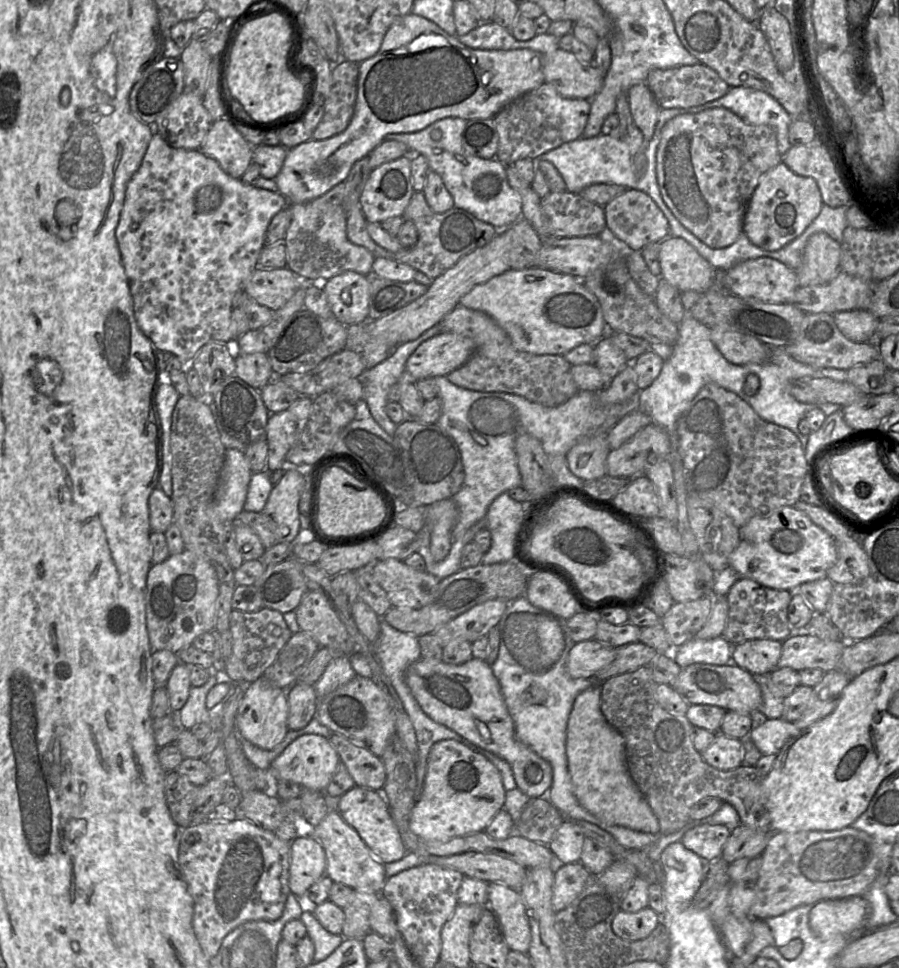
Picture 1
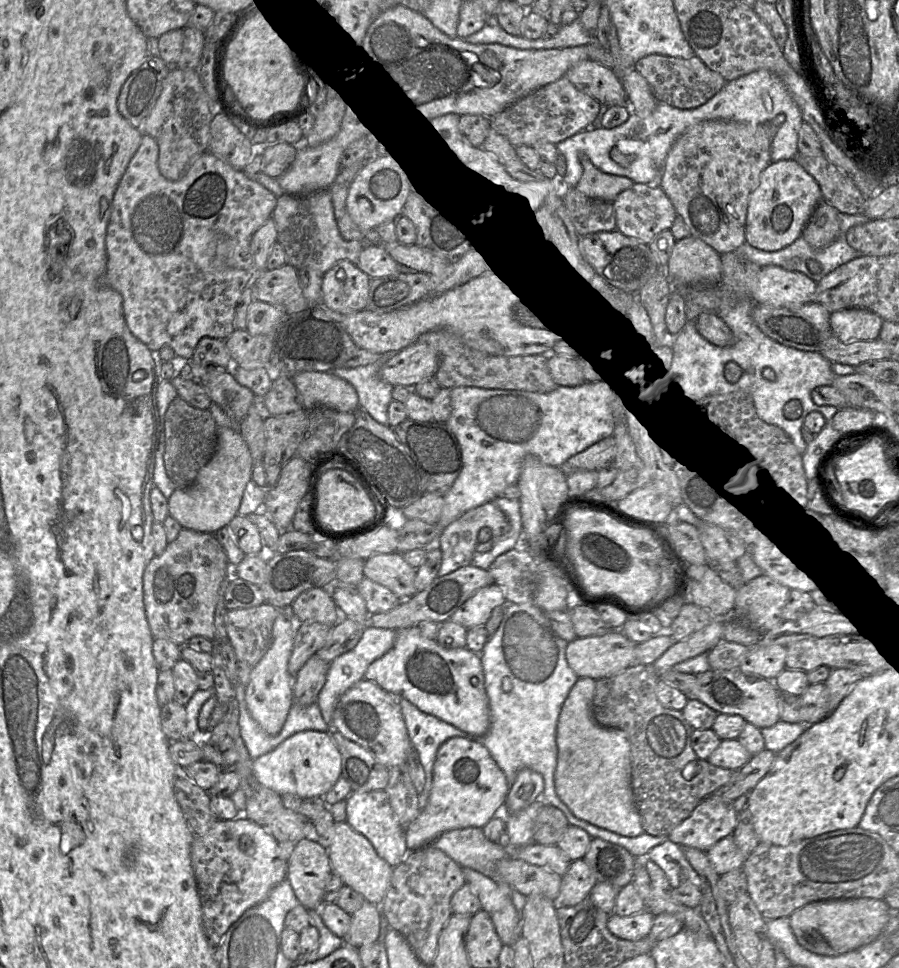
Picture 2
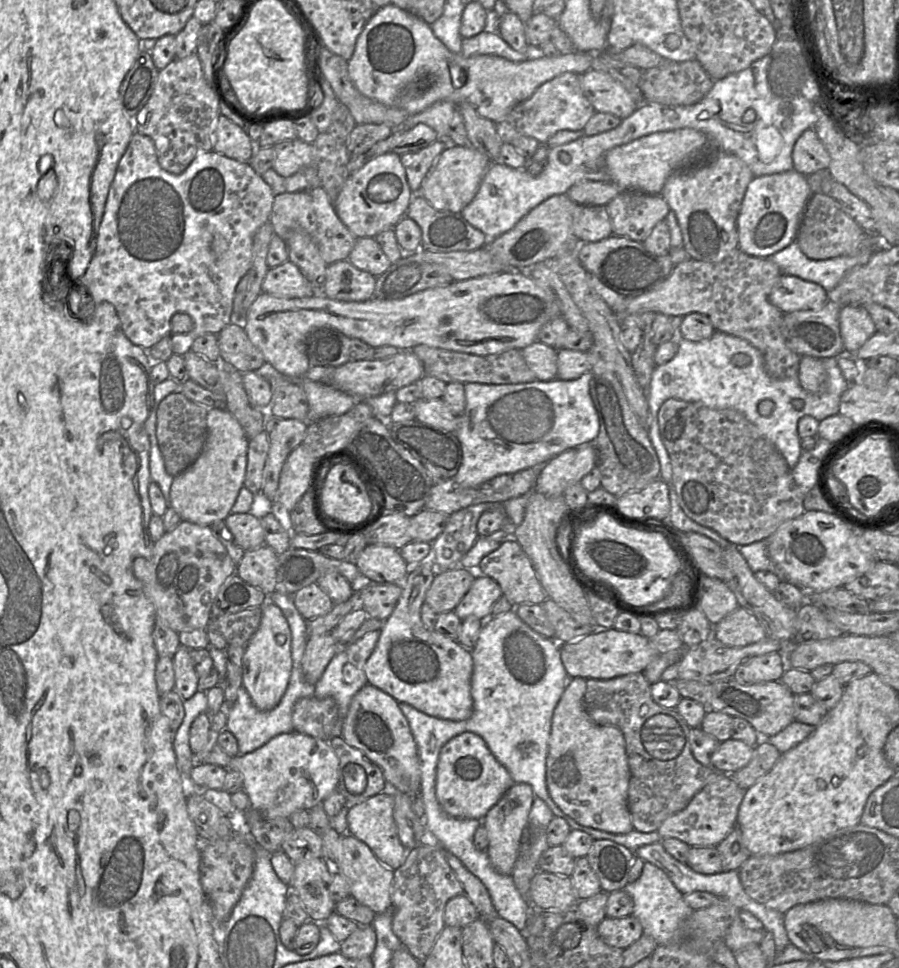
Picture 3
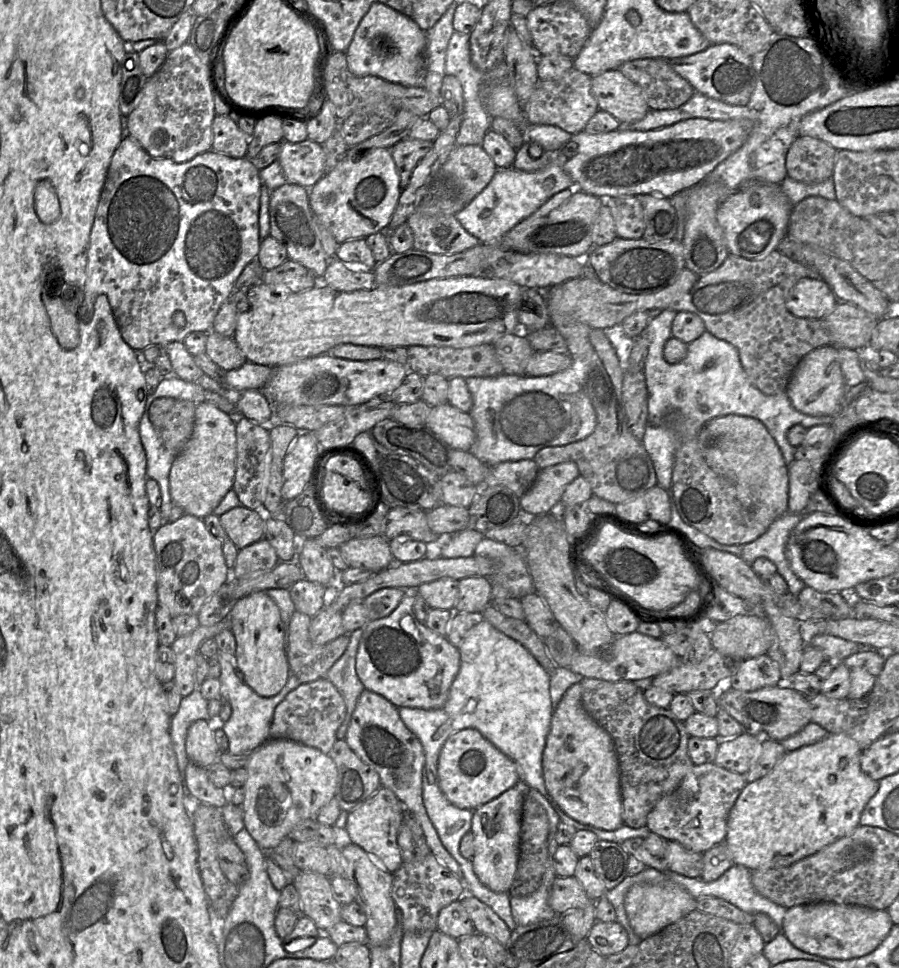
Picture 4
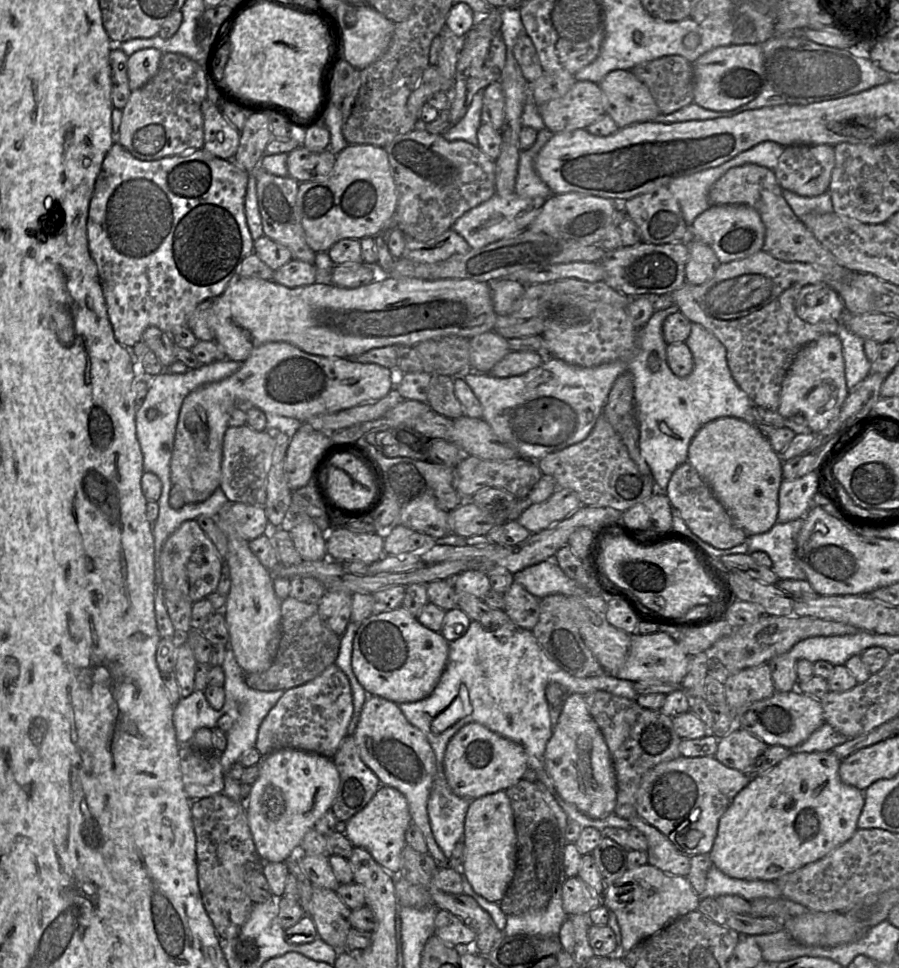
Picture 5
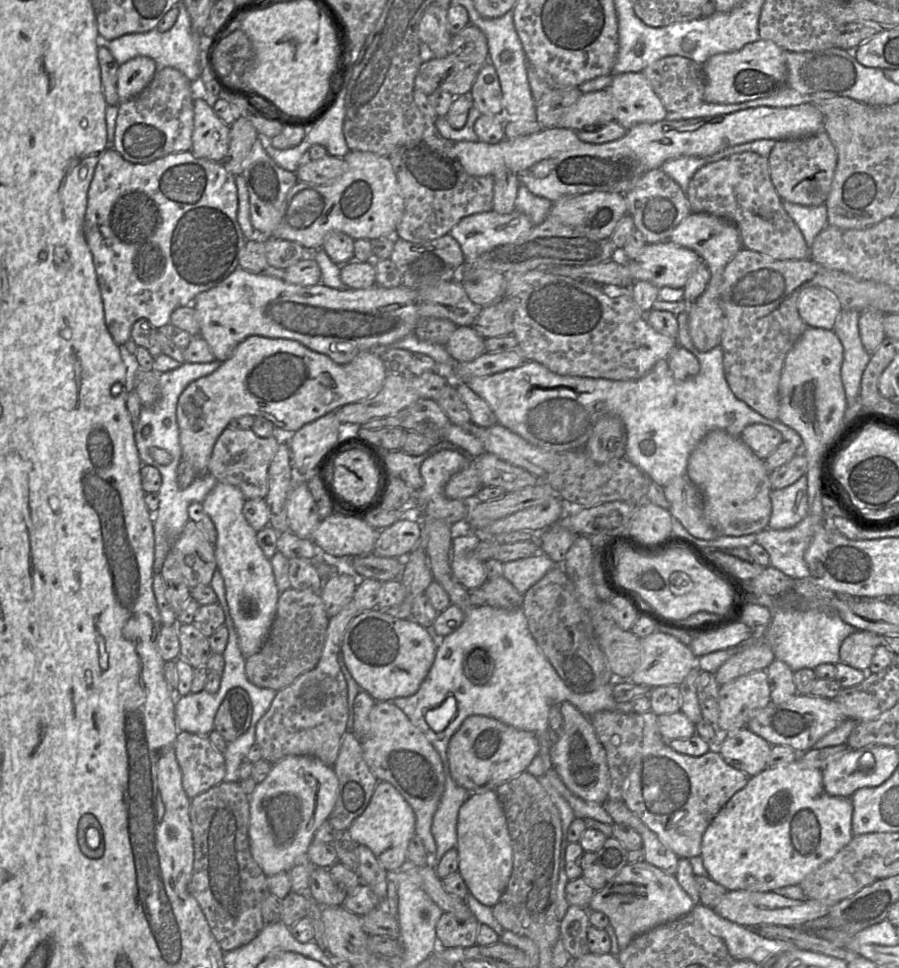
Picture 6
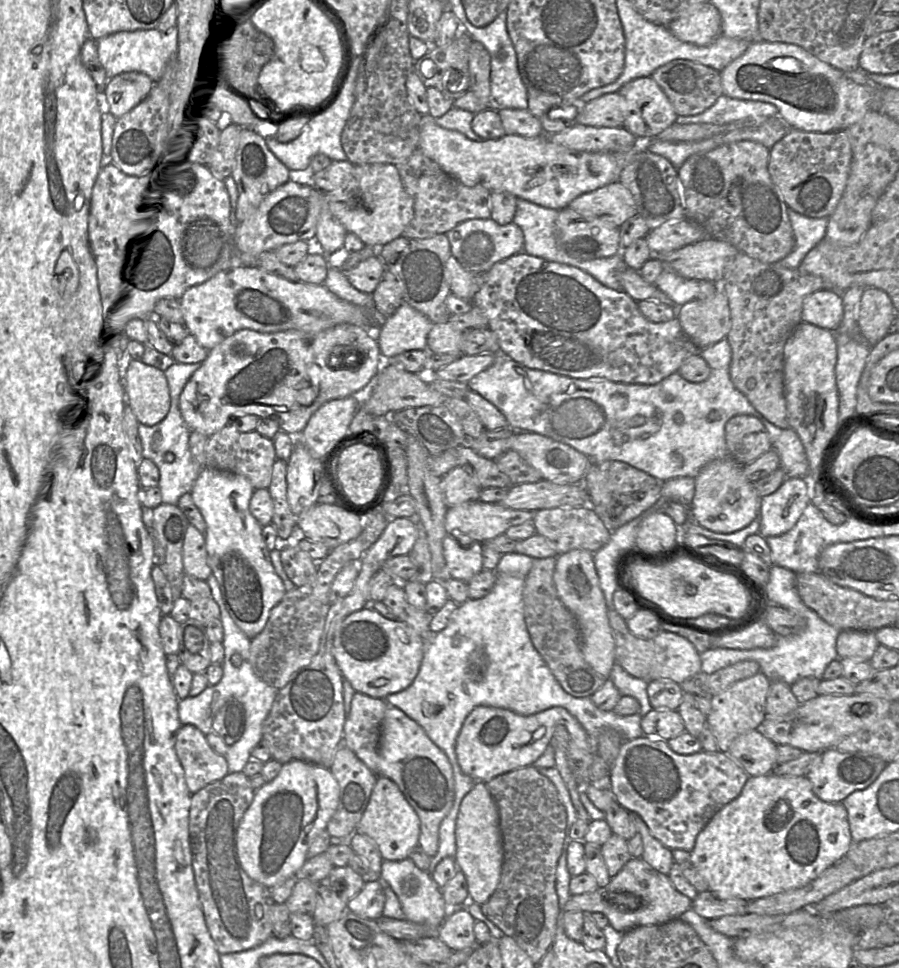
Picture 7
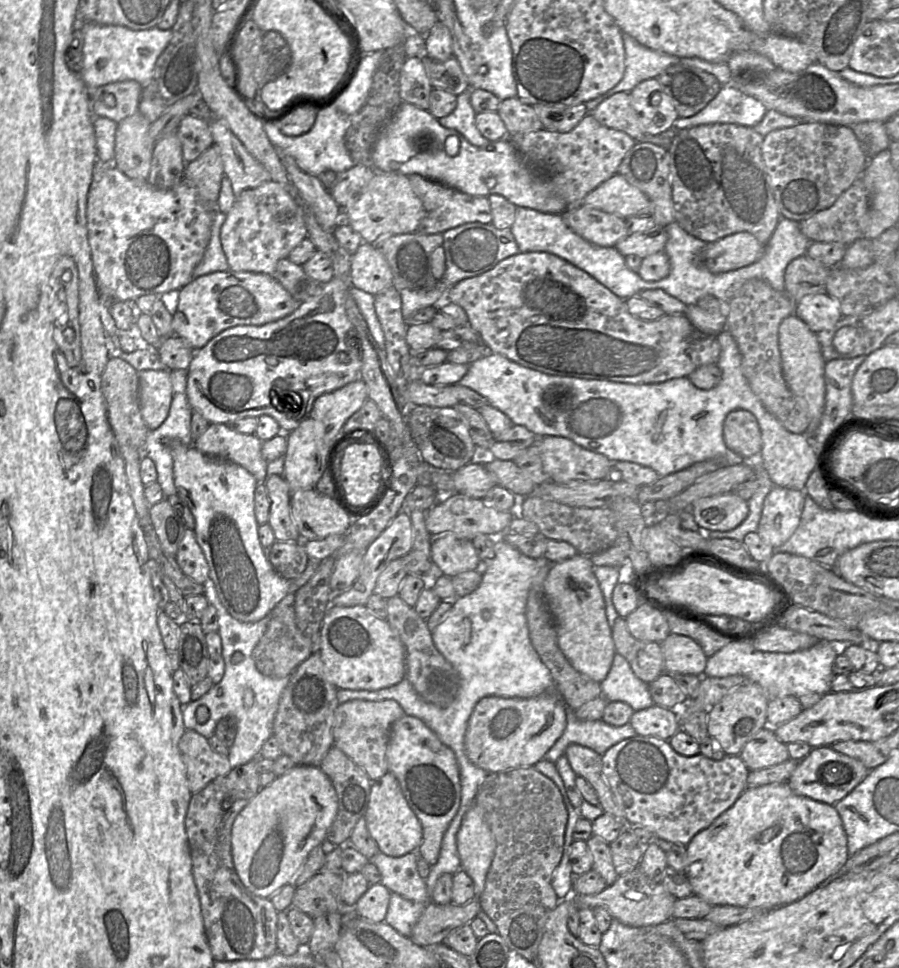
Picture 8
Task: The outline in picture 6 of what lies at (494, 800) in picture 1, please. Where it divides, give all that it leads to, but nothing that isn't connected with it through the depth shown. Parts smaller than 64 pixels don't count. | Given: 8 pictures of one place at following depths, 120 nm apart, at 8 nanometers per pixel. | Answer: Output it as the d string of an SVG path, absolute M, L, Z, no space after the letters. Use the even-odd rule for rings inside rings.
M482 715L466 718L451 737L447 749L452 779L470 793L495 791L500 785L525 772L538 753L539 742L534 734Z

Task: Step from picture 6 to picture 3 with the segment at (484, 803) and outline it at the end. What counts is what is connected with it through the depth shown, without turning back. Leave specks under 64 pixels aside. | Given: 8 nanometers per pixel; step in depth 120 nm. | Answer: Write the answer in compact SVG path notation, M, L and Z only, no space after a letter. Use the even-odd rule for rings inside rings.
M514 783L482 820L489 839L486 852L493 868L499 874L512 876L515 863L520 855L522 838L528 827L528 817L535 797L530 785Z

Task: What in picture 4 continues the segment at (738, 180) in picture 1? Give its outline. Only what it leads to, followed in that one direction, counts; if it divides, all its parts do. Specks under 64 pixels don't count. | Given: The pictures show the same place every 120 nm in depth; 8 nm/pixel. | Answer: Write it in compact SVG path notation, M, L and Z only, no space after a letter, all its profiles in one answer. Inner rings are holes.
M702 180L690 187L688 219L682 244L685 267L697 274L705 274L715 270L729 254L723 230L716 218L717 209L729 195L729 188L720 181Z

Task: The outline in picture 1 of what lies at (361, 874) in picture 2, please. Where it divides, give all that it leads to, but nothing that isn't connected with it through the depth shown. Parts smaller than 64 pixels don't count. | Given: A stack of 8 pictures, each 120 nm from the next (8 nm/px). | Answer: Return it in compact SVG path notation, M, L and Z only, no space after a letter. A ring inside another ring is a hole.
M329 811L313 829L314 838L321 843L326 853L326 875L333 882L349 886L355 891L381 893L388 879L385 864L372 855L361 837L344 821L338 811Z

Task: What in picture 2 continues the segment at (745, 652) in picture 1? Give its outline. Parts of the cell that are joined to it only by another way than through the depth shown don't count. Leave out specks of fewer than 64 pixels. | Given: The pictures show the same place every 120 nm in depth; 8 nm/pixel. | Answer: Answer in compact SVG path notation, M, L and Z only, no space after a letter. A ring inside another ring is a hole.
M772 645L749 654L740 664L739 670L747 676L774 679L786 668L787 648Z

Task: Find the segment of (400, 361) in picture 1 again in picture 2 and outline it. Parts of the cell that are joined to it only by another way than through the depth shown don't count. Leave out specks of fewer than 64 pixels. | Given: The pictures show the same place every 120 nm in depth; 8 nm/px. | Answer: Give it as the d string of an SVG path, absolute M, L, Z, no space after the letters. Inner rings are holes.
M395 353L382 354L379 360L365 366L339 367L331 370L331 373L353 385L359 397L360 408L384 425L390 425L388 406L393 400L394 386L381 378L381 368Z

